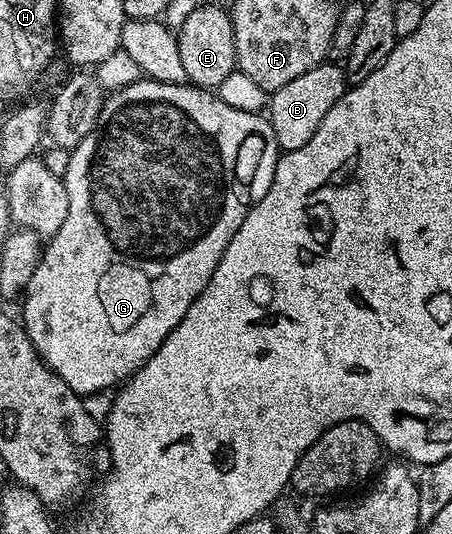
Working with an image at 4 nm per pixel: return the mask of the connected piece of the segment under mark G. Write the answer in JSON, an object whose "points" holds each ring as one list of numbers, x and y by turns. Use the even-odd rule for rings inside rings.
{"points":[[138,80,121,90,112,91,106,97,97,129,92,130,71,152,71,164,67,166,63,179,67,188,67,220,63,220,63,228,59,228,59,232,55,232,44,243,41,259,31,276,29,286,24,290,23,333,33,342,49,369,58,374,76,394,100,395,105,390,112,391,132,378,148,358,155,356,163,340,167,340,167,336,180,324,183,316,187,316,187,308,191,308,203,288,207,288,211,272,215,272,231,236,239,232,239,224,243,224,249,209,263,200,263,196,267,196,267,188,271,188,279,157,275,128,271,128,264,113,252,114,249,110,240,110,215,95,213,90,202,90,199,86,185,82]]}

